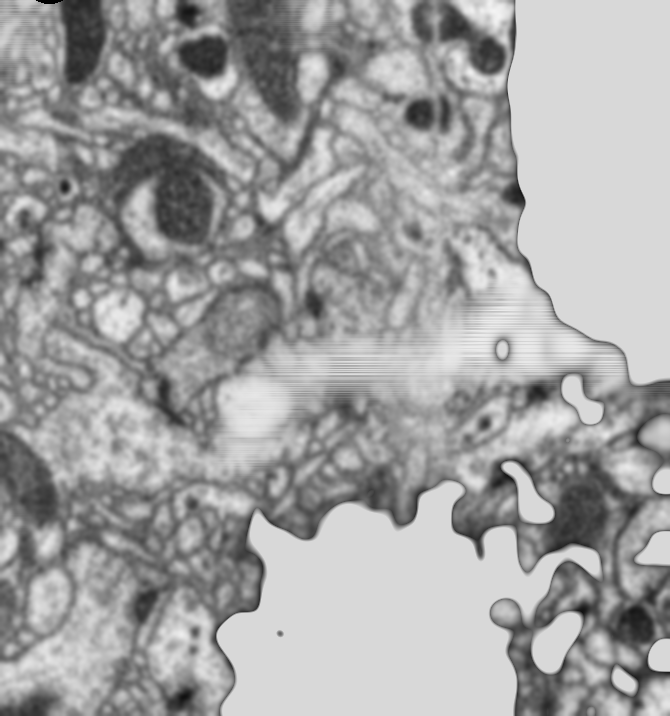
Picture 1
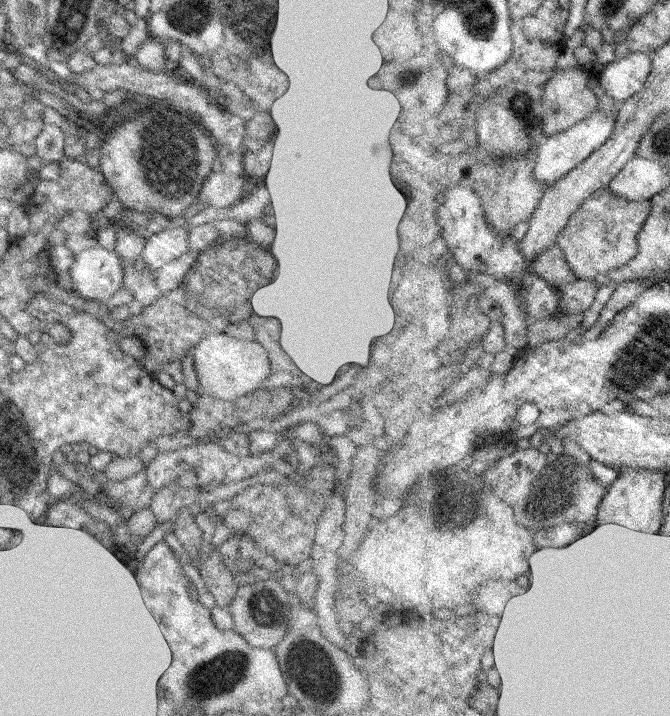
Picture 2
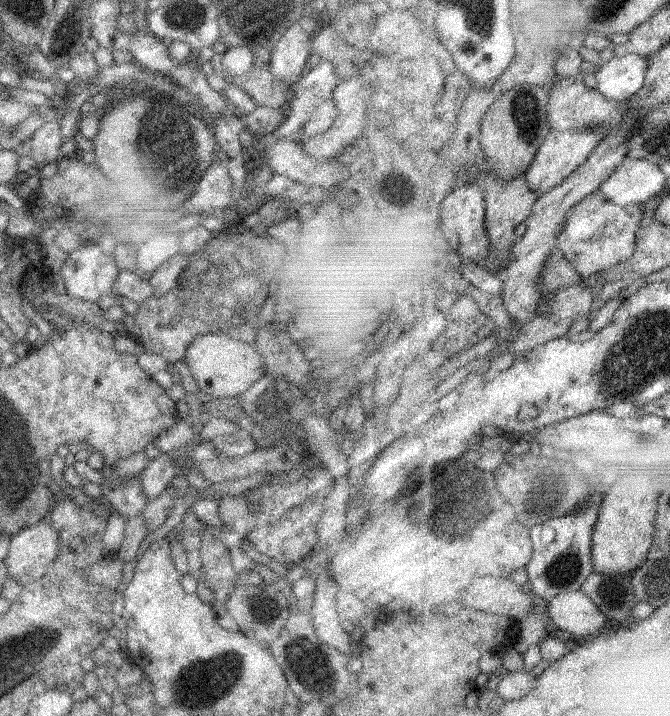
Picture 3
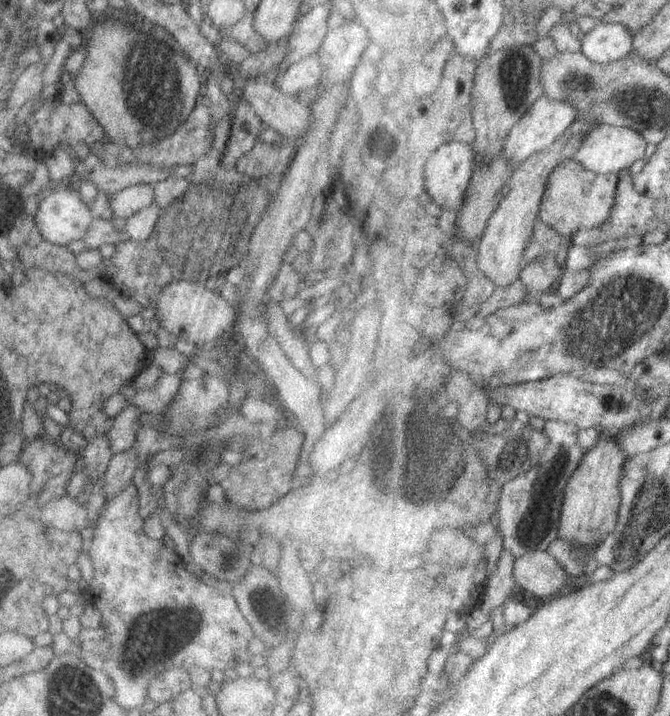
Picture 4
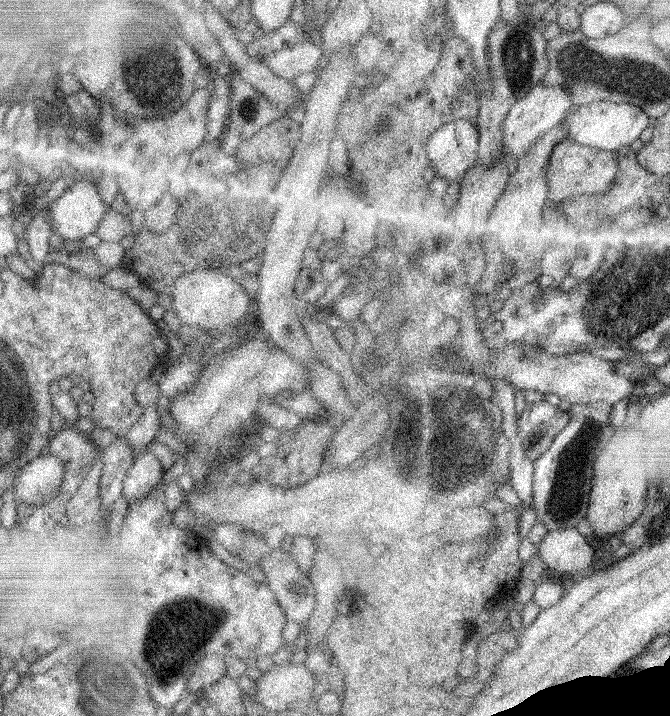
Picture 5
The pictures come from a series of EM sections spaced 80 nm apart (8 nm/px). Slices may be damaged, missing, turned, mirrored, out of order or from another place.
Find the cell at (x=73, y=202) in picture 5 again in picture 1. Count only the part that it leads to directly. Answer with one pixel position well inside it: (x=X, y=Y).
(x=118, y=314)

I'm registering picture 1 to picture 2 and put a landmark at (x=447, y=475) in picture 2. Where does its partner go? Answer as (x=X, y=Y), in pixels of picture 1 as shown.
(x=466, y=508)

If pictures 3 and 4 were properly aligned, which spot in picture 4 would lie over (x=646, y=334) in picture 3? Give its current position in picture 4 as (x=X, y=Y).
(x=624, y=300)

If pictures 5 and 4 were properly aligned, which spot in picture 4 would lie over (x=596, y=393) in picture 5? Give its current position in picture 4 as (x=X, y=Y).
(x=570, y=414)

